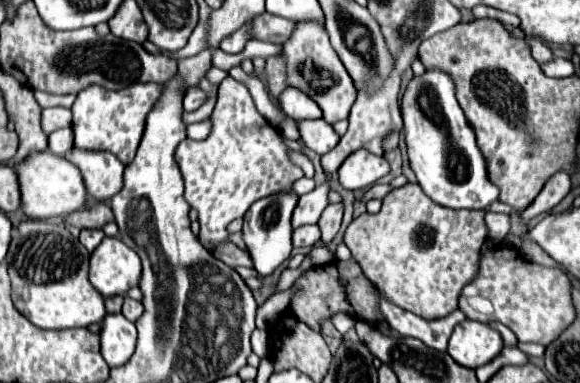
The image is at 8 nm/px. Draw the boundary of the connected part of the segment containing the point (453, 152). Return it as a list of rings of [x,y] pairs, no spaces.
[[[427,69],[423,75],[415,75],[401,97],[401,115],[409,165],[427,197],[449,209],[485,209],[497,201],[499,189],[487,179],[487,165],[475,143],[475,131],[455,99],[455,83],[449,73]]]

